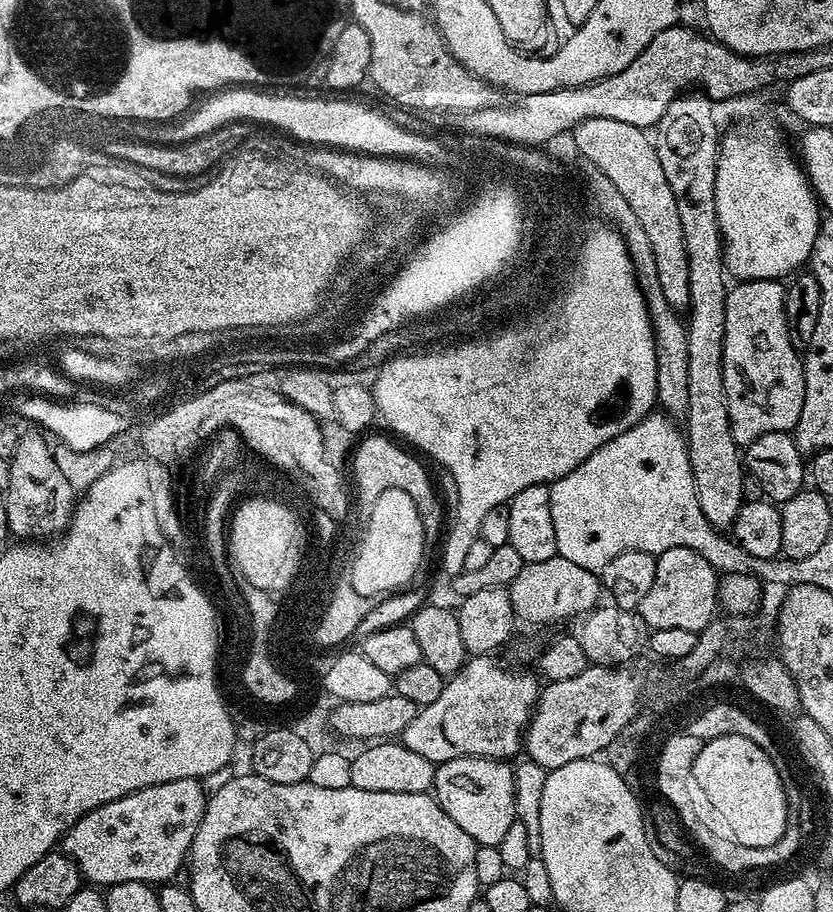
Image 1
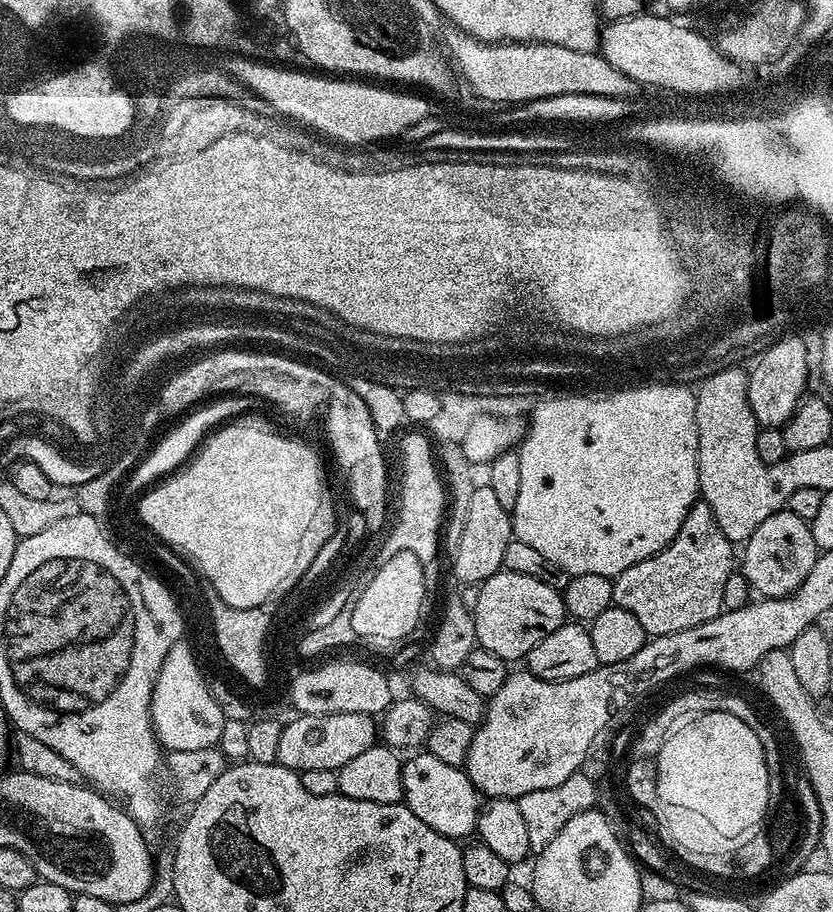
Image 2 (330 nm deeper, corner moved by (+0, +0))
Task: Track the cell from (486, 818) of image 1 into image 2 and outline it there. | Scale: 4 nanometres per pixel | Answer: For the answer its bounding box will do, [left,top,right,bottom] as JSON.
[402,750,482,838]

